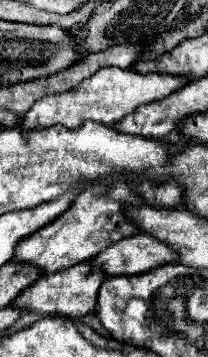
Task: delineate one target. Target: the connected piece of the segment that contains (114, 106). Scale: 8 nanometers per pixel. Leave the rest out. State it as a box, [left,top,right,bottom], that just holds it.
[21,66,187,134]

